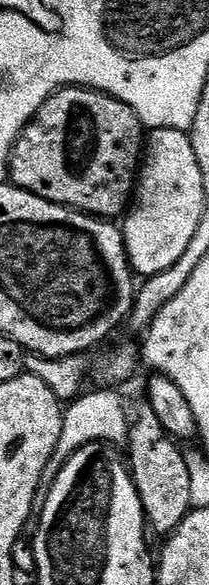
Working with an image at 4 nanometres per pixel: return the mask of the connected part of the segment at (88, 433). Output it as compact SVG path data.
M96 390L93 394L84 392L71 403L72 407L64 410L64 423L62 424L62 436L58 436L58 444L54 448L54 456L46 464L46 472L42 472L42 480L38 480L38 492L34 496L32 505L33 515L39 516L48 499L48 489L54 484L58 472L68 463L70 456L78 452L91 442L111 442L120 444L128 436L128 410L124 402L112 390Z

